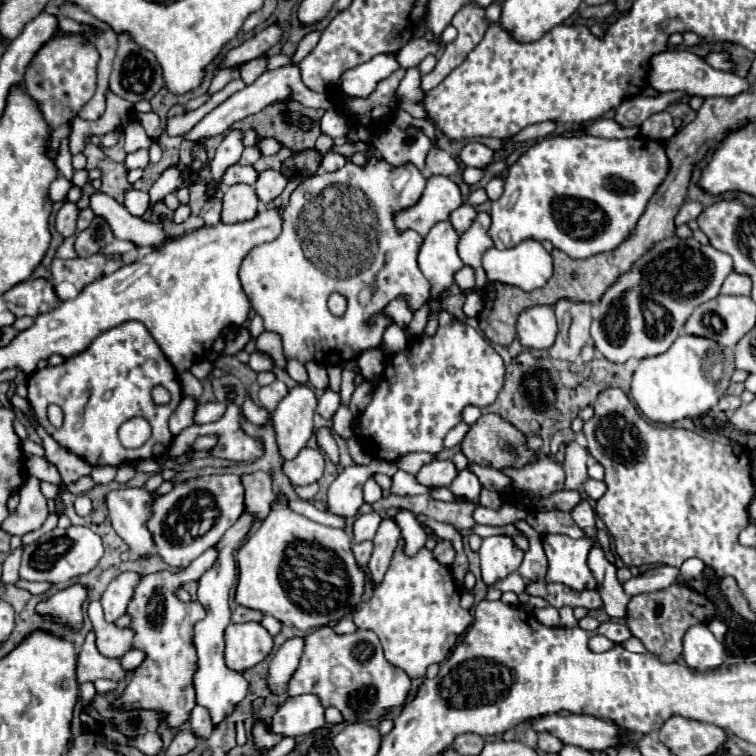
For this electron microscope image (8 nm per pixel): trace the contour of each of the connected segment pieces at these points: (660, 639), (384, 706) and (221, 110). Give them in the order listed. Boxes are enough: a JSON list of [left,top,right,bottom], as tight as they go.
[[627,584,715,663],[287,626,411,722],[185,32,333,142]]

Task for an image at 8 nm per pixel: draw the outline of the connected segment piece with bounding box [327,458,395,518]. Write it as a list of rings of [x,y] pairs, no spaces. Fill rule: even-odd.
[[[375,458],[369,466],[345,468],[329,486],[329,512],[345,518],[357,516],[359,508],[363,506],[363,484],[367,482],[367,478],[379,472],[391,476],[395,472],[395,464]]]

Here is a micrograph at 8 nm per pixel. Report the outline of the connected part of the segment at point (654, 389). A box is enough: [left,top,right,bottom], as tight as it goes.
[631,334,735,426]

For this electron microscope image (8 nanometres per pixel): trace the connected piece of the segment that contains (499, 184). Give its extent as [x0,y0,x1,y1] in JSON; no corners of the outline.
[485,176,503,200]

